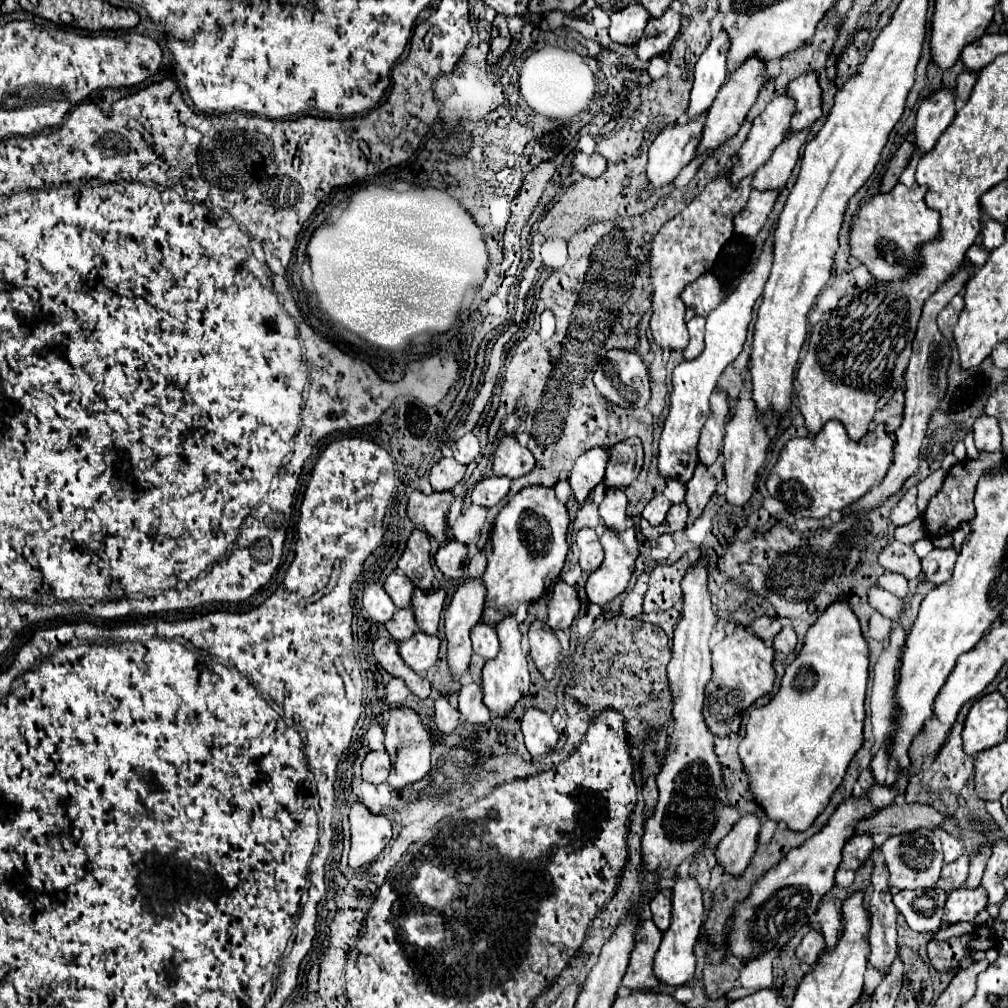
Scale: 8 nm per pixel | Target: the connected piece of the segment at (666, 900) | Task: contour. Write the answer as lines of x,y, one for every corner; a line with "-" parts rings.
663,888
659,890
651,900
649,900
649,908
653,914
653,922
655,926
665,932
669,928
671,922
671,890

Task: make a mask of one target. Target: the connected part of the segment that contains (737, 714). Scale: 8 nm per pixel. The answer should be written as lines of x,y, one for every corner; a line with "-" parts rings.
737,626
731,634
727,634
719,644
713,646
713,676
709,680
709,684
705,686
705,706
703,706
703,716
705,722
709,726
709,730
713,734
725,736
725,734
735,734
739,730
743,712
761,696
769,694
773,690
773,680
775,680
775,670
771,666
773,662
773,646
769,646
767,642
763,642
759,636
755,636
753,632
749,632
745,626

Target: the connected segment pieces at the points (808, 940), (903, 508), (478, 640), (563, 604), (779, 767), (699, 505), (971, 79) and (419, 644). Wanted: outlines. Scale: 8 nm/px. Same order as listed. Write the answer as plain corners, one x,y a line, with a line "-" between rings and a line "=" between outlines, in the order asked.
809,930
805,934
805,938
801,940
799,948
797,948
797,958
807,962
809,966
815,964
815,960
819,960
821,952
825,950
825,940
823,940
823,934
821,932
815,932
815,930
=
913,486
905,492
905,496
899,500
899,504
893,508
893,512
889,516
895,526
903,526
903,524
909,524
915,518
919,518
919,510
917,510
915,500
917,500
917,488
=
479,622
473,632
471,632
471,642
473,642
473,650
483,656
485,660
491,660
497,656
499,652
499,640
497,640
497,632
493,626
487,626
483,622
=
559,580
553,586
553,596
549,602
549,626
553,630
567,630
573,622
573,618
579,612
579,594
575,586
565,584
563,580
=
833,602
819,620
809,628
805,644
795,660
801,668
793,668
793,662
785,668
777,694
763,706
749,712
745,724
745,738
737,752
743,764
743,772
749,780
749,792
753,802
761,806
767,818
783,822
793,832
807,830
815,818
829,804
831,794
841,784
845,770
863,744
863,720
865,720
865,686
869,666
869,646
861,634
861,626
849,604
=
699,462
697,468
695,468
695,472
693,472
693,478
687,482
685,504
689,506
689,520
687,520
689,526
701,516
703,508
707,506
707,502
715,494
715,486
717,486
715,476
709,474
707,466
=
963,70
959,76
957,76
957,88
955,88
955,94
959,100
967,100
971,96
971,90
977,82
977,72
971,72
971,70
=
415,632
415,636
399,644
399,654
411,670
415,670
417,674
425,674
437,662
439,638
425,632

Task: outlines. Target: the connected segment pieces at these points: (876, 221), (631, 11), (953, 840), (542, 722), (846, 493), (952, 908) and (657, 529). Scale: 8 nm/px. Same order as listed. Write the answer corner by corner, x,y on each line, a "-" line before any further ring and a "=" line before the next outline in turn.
897,184
887,194
877,194
869,202
865,202
857,216
853,218
851,228
851,254
867,266
867,270
881,282
897,282
905,280
905,274
921,264
919,248
921,244
937,240
939,212
927,208
925,204
925,186
913,184
911,188
905,184
=
633,2
633,4
625,6
623,10
611,14
609,36
617,44
633,46
643,36
647,20
649,20
649,12
641,4
=
939,828
939,838
941,838
941,844
943,844
943,854
945,854
945,862
953,862
961,856
963,852
963,840
945,832
943,828
=
537,708
525,712
525,716
521,718
521,728
525,736
525,746
531,756
549,754
559,740
559,732
555,730
549,714
=
827,422
821,432
805,438
791,438
769,472
765,482
769,494
777,498
789,512
805,518
825,518
835,510
859,500
873,484
883,480
893,462
893,440
883,424
871,424
869,432
859,440
851,440
841,422
=
957,888
947,896
945,902
945,926
967,920
973,922
975,916
987,906
987,896
983,888
967,890
967,888
=
641,518
639,528
641,528
641,532
643,532
643,536
645,536
647,540
653,540
653,538
657,538
659,534
663,534
663,532
665,532
665,528
663,528
663,526
651,526
651,524
649,524
647,520
643,520
643,518

